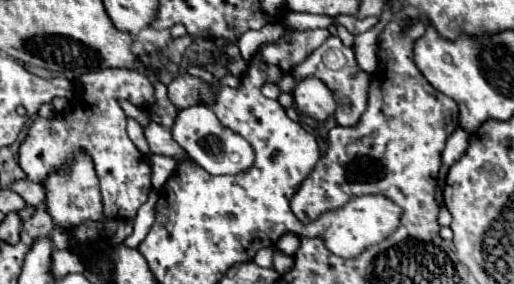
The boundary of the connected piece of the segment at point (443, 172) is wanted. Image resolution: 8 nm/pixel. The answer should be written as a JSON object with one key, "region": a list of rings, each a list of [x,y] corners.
{"region":[[[456,129],[448,141],[446,147],[442,151],[442,167],[440,167],[439,177],[445,181],[448,169],[454,161],[458,161],[458,157],[462,157],[462,153],[468,149],[469,134],[464,129]]]}

